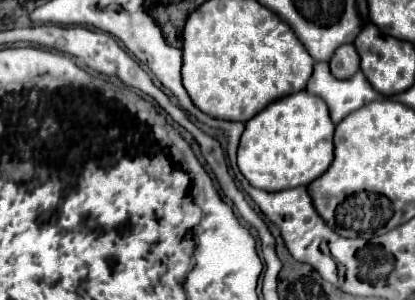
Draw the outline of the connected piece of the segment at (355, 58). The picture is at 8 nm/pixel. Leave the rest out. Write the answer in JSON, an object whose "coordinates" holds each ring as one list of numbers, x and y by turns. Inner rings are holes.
{"coordinates":[[343,45,335,51,335,55,329,61,331,65,331,73,337,79,345,79,351,77,355,71,359,71,359,55,357,49,353,45]]}

